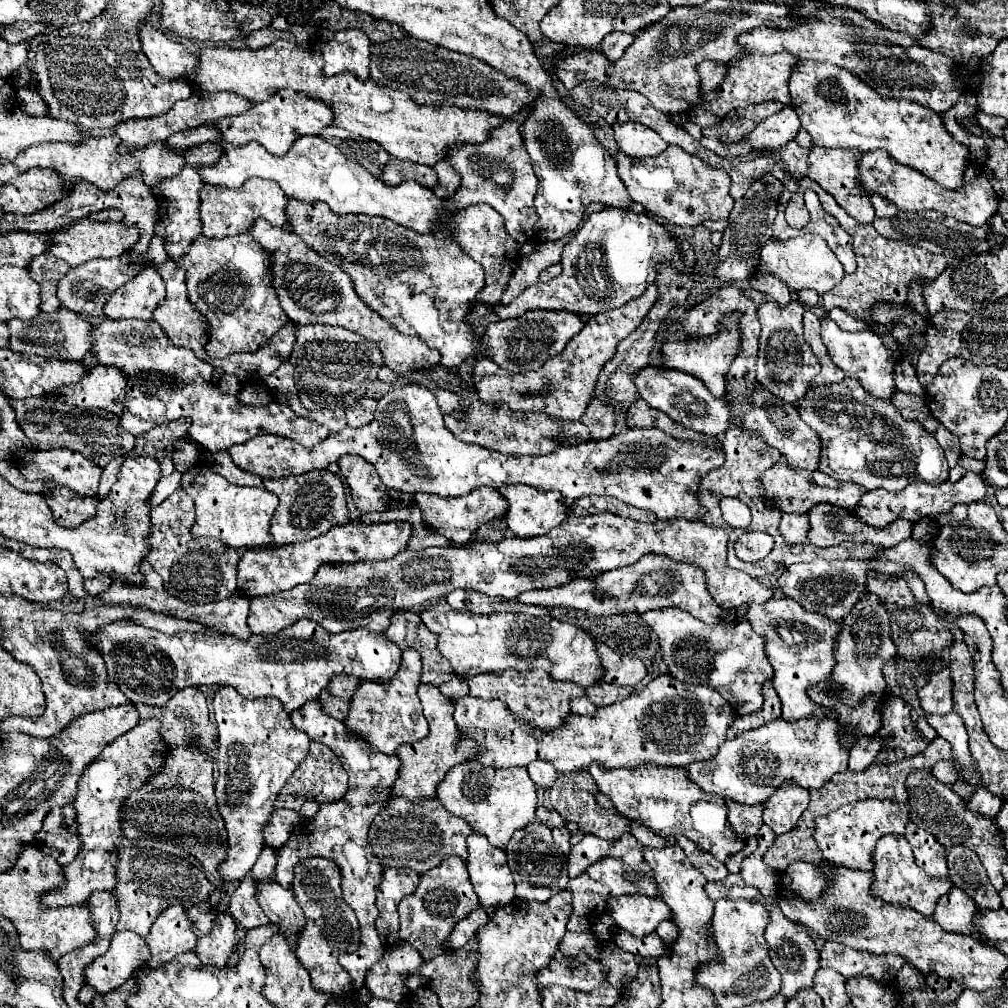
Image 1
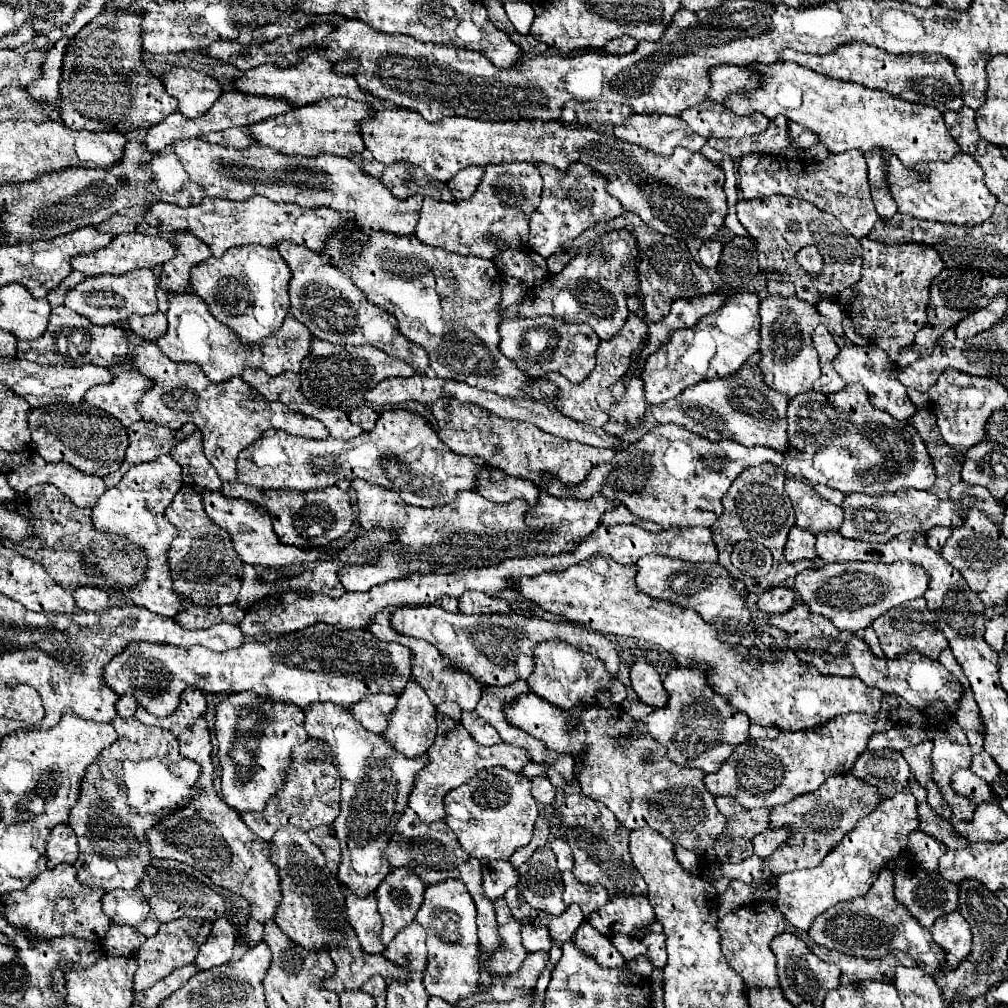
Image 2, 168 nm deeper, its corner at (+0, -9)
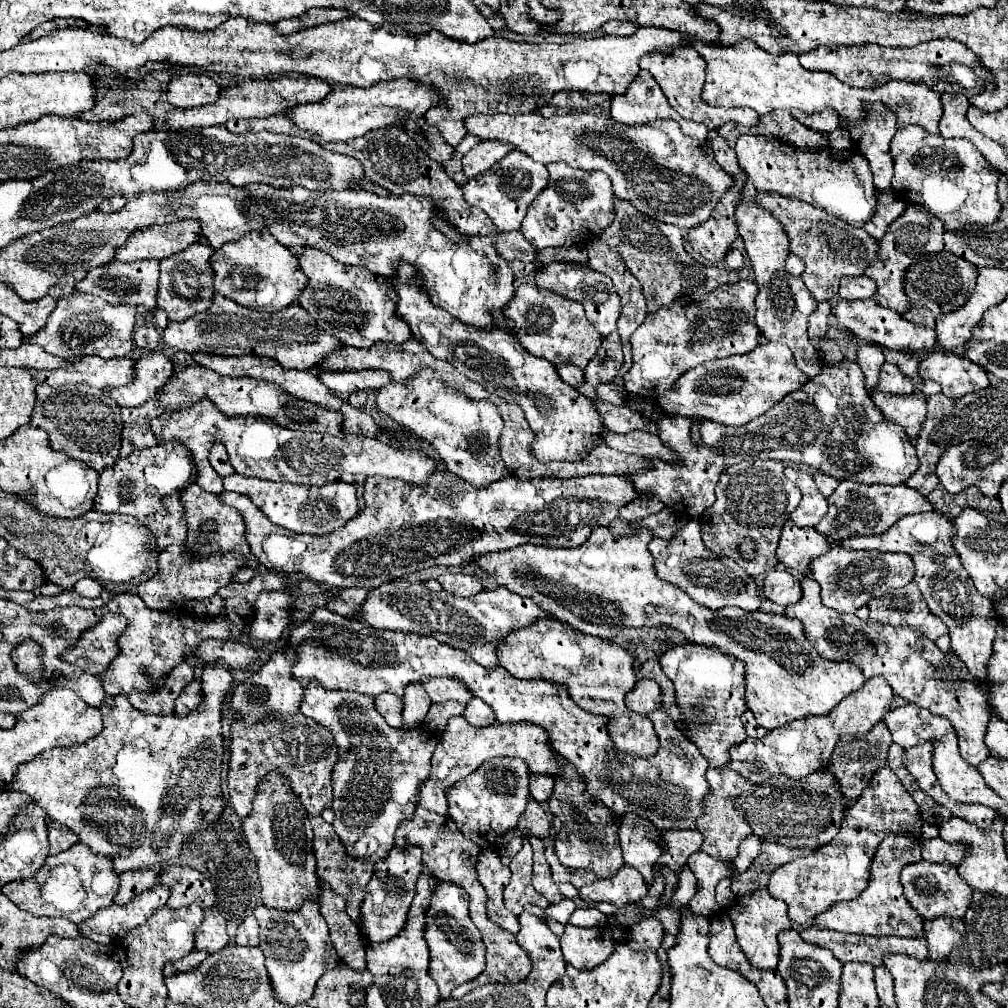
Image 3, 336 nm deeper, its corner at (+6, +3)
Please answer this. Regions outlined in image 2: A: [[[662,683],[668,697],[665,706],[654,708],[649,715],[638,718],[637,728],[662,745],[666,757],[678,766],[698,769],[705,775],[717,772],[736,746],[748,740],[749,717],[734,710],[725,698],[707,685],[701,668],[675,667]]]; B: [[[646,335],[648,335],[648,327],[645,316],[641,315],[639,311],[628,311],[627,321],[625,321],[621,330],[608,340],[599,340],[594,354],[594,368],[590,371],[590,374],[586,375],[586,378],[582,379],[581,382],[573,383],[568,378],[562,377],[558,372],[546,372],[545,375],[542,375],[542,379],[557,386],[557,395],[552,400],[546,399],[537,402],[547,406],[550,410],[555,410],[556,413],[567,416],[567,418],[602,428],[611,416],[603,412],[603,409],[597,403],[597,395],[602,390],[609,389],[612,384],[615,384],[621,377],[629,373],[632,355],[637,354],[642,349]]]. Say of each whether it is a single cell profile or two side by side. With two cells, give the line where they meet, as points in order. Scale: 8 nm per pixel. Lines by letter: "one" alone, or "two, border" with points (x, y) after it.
A: one
B: one

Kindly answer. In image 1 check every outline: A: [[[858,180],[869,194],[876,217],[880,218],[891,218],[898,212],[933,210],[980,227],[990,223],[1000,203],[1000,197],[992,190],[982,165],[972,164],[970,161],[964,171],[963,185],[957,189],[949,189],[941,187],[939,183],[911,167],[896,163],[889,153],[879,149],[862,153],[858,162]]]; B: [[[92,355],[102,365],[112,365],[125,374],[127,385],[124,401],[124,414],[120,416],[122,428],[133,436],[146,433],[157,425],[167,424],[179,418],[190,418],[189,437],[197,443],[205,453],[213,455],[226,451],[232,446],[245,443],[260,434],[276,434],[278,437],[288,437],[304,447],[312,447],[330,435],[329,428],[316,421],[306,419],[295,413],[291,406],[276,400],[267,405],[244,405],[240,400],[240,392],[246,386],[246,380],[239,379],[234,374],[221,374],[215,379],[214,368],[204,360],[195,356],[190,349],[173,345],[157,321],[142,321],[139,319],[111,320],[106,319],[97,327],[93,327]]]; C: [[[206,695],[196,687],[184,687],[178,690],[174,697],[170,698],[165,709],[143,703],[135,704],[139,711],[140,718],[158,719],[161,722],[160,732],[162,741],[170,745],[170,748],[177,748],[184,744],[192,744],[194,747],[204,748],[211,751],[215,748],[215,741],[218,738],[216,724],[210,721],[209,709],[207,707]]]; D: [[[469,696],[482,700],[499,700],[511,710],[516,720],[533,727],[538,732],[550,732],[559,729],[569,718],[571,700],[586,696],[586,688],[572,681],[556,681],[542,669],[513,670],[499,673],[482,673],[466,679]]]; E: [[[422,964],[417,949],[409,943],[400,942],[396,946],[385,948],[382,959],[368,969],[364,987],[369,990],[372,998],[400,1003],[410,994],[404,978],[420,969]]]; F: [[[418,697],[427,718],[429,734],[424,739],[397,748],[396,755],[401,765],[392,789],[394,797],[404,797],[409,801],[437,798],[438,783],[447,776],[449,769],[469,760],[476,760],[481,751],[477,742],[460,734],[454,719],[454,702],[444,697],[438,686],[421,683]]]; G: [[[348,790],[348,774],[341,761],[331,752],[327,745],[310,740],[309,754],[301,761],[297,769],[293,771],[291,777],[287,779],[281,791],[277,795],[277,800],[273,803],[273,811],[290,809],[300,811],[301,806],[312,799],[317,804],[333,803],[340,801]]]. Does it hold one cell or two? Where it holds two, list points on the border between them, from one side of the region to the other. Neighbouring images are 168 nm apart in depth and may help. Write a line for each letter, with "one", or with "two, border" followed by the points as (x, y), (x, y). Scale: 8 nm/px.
A: two, border (869, 194), (871, 192), (879, 192), (888, 198), (898, 211)
B: one
C: one
D: one
E: one
F: one
G: one

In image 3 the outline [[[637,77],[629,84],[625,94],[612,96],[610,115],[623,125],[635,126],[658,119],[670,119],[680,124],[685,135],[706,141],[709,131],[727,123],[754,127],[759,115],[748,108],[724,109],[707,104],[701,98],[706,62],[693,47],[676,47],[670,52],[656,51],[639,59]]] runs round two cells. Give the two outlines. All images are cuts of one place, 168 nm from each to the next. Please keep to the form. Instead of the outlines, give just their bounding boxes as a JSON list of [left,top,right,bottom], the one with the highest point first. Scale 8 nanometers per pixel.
[[638,47,759,131],[610,69,710,141]]

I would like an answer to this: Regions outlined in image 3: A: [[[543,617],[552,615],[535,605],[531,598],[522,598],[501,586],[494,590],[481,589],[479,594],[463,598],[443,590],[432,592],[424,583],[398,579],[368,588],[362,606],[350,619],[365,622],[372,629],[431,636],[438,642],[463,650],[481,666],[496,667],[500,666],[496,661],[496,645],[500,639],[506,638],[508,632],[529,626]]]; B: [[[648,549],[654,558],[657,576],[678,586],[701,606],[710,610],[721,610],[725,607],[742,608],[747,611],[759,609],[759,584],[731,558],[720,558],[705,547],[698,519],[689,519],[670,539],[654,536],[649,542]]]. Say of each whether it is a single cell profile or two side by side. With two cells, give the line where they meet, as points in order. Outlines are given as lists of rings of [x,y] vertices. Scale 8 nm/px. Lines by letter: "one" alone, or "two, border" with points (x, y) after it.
A: one
B: one

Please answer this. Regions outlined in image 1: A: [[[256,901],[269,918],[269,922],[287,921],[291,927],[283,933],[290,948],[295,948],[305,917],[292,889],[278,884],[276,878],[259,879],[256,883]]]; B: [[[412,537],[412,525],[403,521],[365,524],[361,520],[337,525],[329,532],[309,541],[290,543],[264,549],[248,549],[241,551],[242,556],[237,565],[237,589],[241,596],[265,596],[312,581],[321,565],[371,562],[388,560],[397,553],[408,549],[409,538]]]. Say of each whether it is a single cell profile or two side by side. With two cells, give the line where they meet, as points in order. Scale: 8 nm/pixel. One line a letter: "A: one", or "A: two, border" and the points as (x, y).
A: one
B: one

